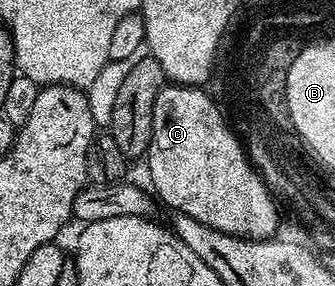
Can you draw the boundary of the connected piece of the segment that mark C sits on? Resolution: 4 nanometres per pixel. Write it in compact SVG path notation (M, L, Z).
M172 82L159 90L148 160L152 191L174 213L182 212L215 230L250 240L278 235L278 201L208 91Z

